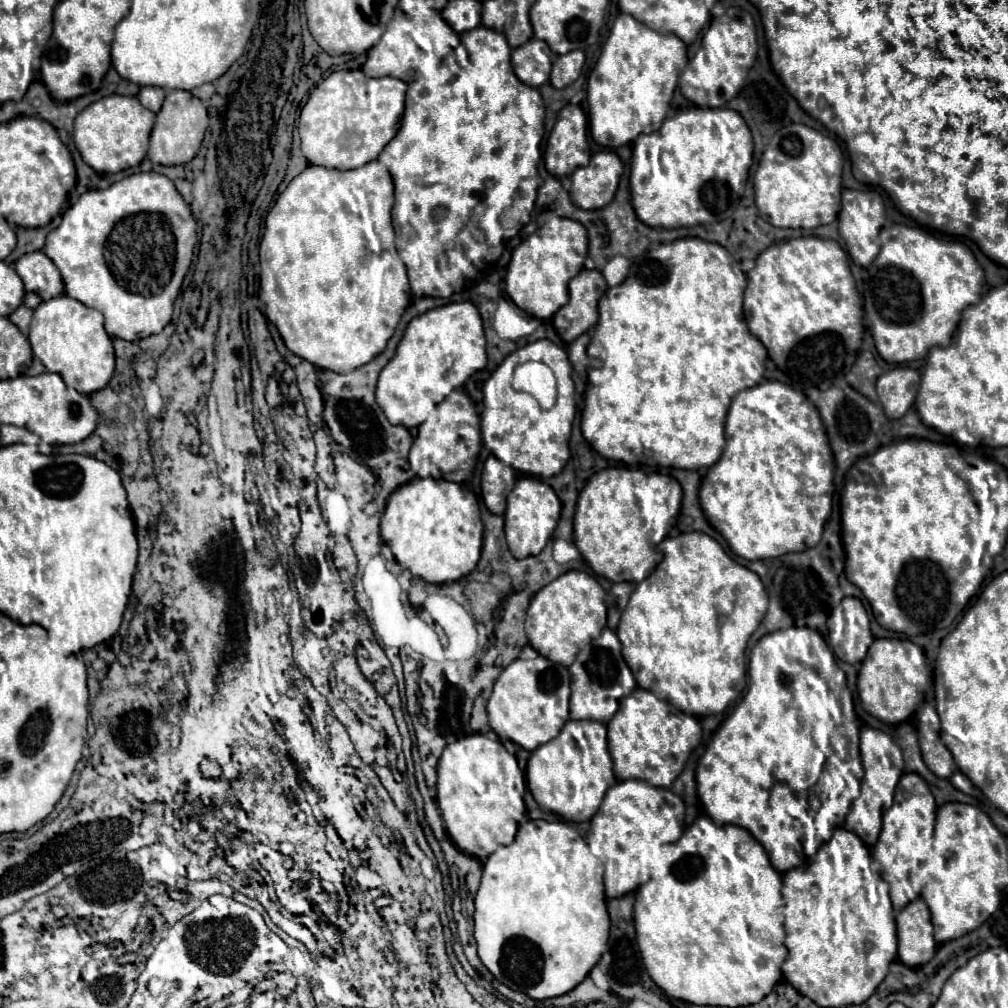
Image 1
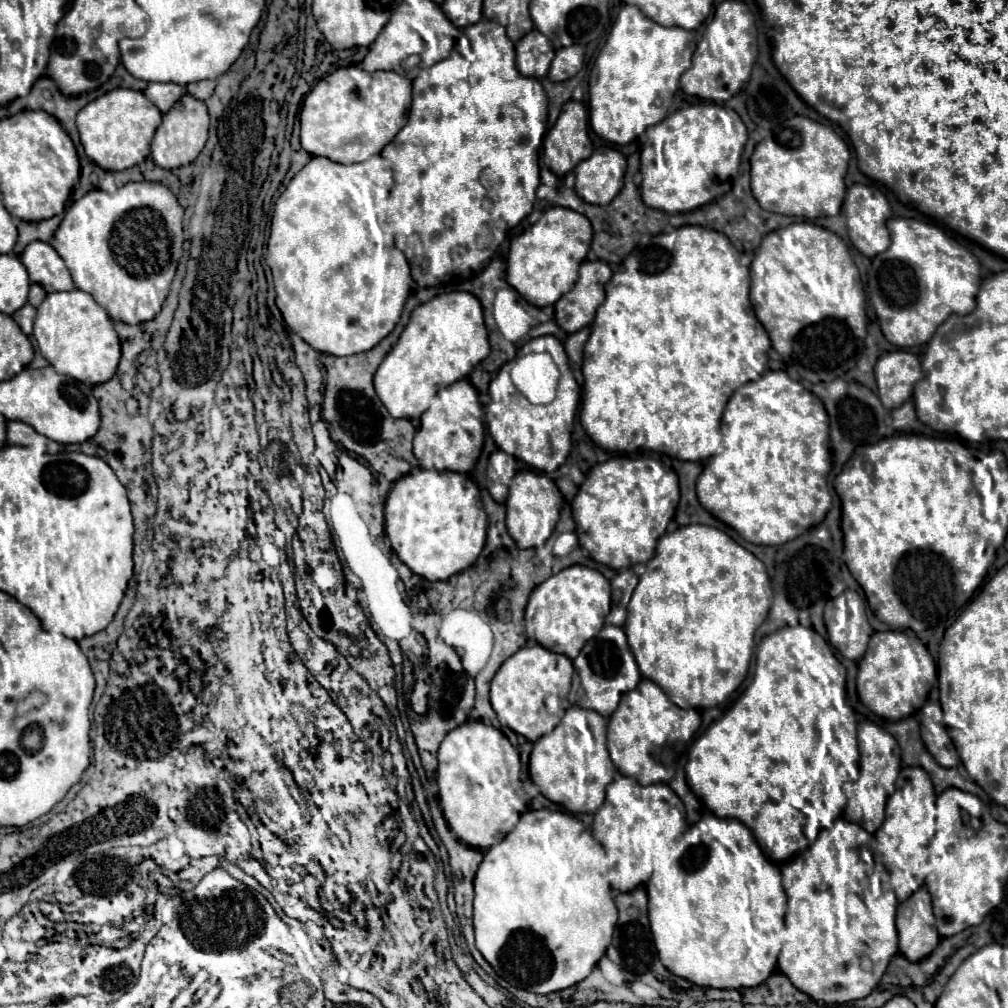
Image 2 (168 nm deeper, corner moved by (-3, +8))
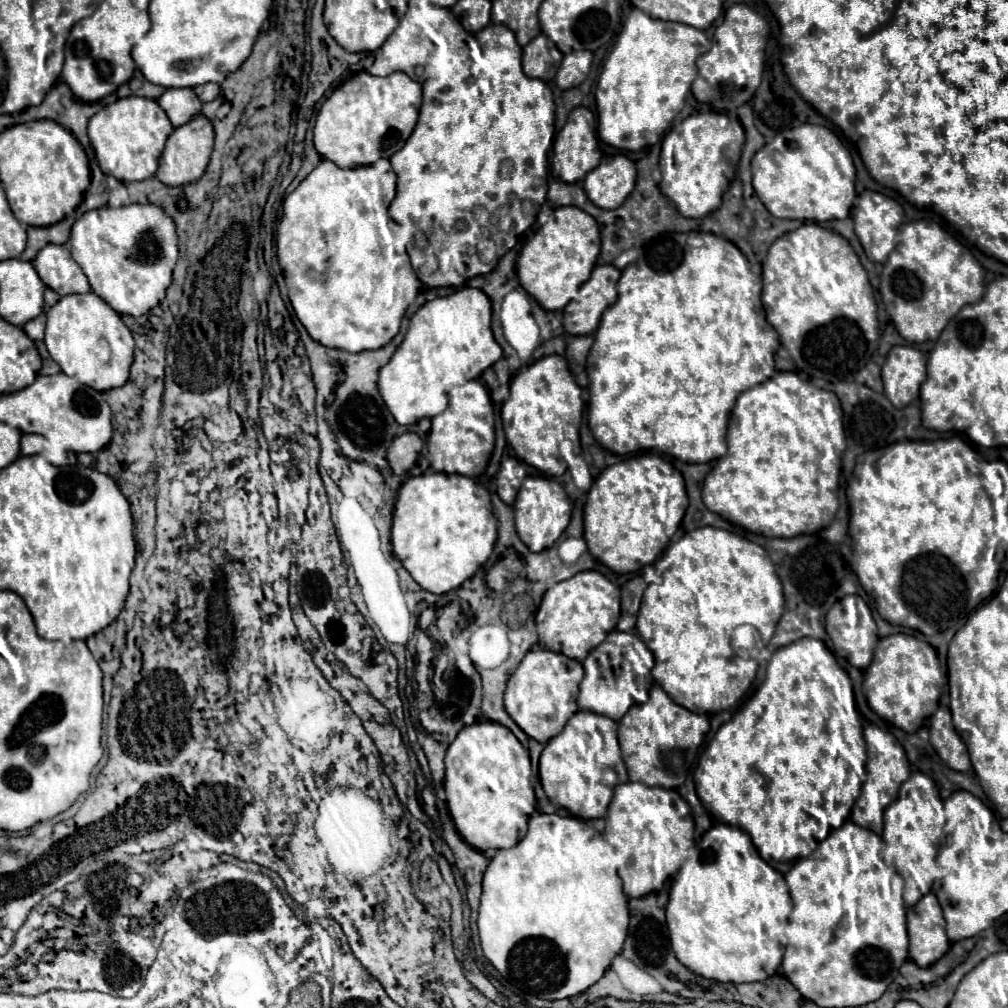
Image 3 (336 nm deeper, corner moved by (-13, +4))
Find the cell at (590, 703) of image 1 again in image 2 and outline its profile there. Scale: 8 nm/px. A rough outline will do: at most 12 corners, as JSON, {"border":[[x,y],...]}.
{"border":[[620,626],[574,660],[570,704],[610,718],[640,670]]}

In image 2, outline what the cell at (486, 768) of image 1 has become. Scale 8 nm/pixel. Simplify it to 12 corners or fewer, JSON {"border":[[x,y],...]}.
{"border":[[466,722],[438,750],[438,798],[468,846],[498,844],[539,794],[517,748]]}

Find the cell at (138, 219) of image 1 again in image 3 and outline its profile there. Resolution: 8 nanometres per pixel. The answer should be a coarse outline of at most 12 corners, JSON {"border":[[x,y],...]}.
{"border":[[154,204],[76,220],[70,254],[118,314],[162,302],[178,258]]}

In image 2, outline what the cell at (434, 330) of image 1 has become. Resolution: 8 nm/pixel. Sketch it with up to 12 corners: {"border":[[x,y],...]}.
{"border":[[478,298],[414,308],[374,374],[390,416],[418,420],[488,354]]}

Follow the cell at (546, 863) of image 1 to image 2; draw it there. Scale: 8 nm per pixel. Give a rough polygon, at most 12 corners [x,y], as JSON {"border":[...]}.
{"border":[[528,809],[474,878],[476,948],[516,988],[592,972],[604,848]]}

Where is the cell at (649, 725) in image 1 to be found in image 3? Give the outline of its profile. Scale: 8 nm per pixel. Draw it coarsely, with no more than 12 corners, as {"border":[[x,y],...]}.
{"border":[[654,684],[618,722],[630,782],[678,788],[710,724]]}

